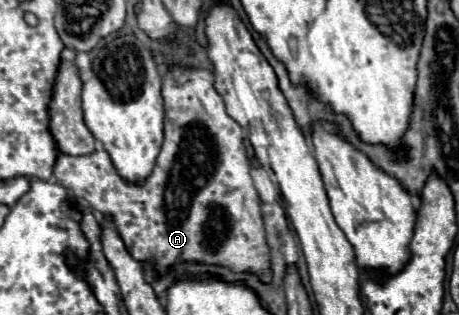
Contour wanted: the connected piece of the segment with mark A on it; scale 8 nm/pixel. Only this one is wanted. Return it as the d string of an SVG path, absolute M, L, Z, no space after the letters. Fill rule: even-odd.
M173 66L173 68L169 68L167 72L165 72L165 78L163 78L163 100L165 100L165 142L163 142L163 146L161 146L161 152L159 152L159 156L157 156L157 164L155 164L155 168L153 168L153 172L151 172L151 176L145 180L145 184L143 186L137 186L137 184L129 184L129 182L125 182L119 174L117 174L117 170L115 170L115 166L113 166L113 162L111 162L111 158L109 158L109 154L99 146L93 154L87 154L87 156L69 156L69 154L61 154L59 158L57 158L57 164L55 164L55 178L59 180L59 184L63 184L75 198L77 196L81 196L81 198L85 198L97 212L103 212L103 214L111 214L111 218L113 218L113 222L115 222L115 226L117 226L117 230L119 230L119 234L121 234L121 238L123 238L123 242L125 242L125 246L127 246L127 250L131 252L131 256L135 258L135 260L139 260L139 262L155 262L155 270L157 272L165 272L167 270L167 266L171 266L175 260L177 262L181 262L181 260L197 260L197 262L205 262L205 264L219 264L219 266L227 266L227 268L231 268L233 272L243 272L243 270L249 270L249 272L255 272L263 282L269 282L271 280L271 276L269 276L269 246L265 244L265 228L263 228L263 224L261 224L261 200L259 200L259 194L257 194L257 190L255 190L255 186L253 186L253 180L251 180L251 174L249 174L249 168L251 168L251 164L249 164L249 158L247 158L247 154L245 154L245 144L243 144L243 132L241 132L241 126L225 112L225 104L223 104L223 98L217 94L217 90L213 88L213 74L209 72L209 70L201 70L201 68L181 68L181 66Z

